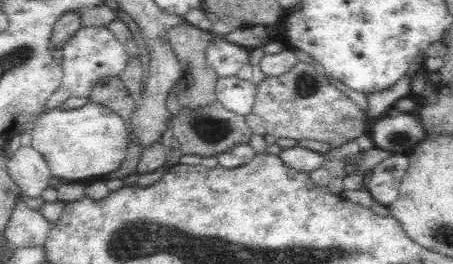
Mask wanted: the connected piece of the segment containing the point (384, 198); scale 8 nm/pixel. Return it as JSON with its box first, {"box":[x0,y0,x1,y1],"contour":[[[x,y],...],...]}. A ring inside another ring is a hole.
{"box":[366,154,408,206],"contour":[[[394,154],[384,159],[372,169],[372,175],[366,185],[374,199],[382,205],[389,206],[399,196],[401,179],[408,169],[407,154]]]}

